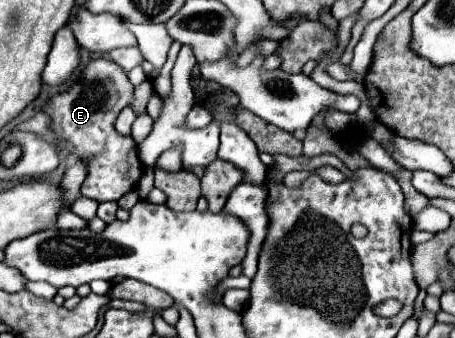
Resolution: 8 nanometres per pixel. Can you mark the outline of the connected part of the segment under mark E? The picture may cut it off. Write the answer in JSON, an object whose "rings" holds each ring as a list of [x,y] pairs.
{"rings":[[[96,58],[82,68],[82,74],[74,86],[66,92],[54,94],[42,108],[42,112],[50,116],[50,130],[56,136],[54,144],[58,150],[70,144],[76,158],[86,164],[88,176],[82,184],[82,196],[96,202],[120,200],[126,192],[134,190],[144,172],[144,164],[140,164],[136,152],[138,146],[132,136],[120,136],[114,130],[114,120],[120,110],[132,102],[132,96],[134,86],[130,84],[126,72],[110,58]]]}

